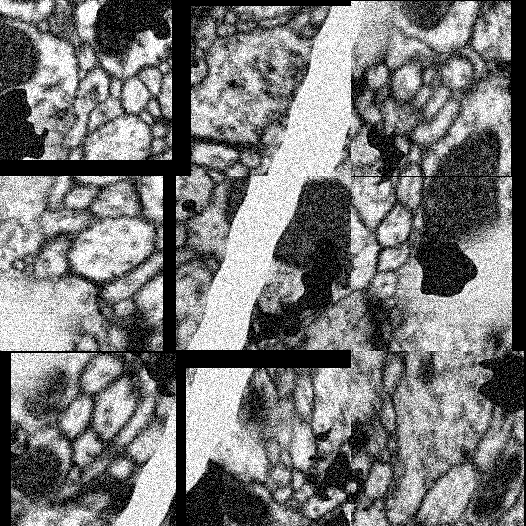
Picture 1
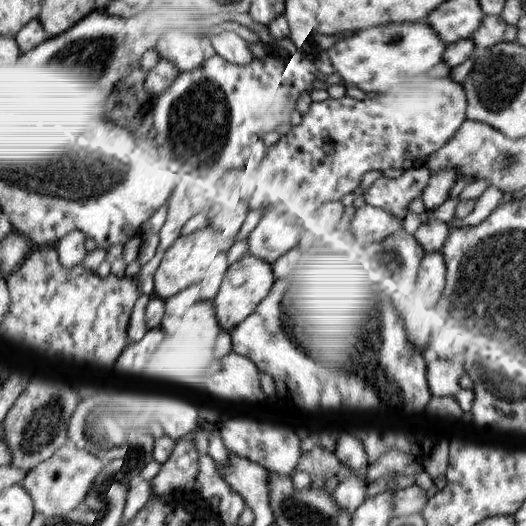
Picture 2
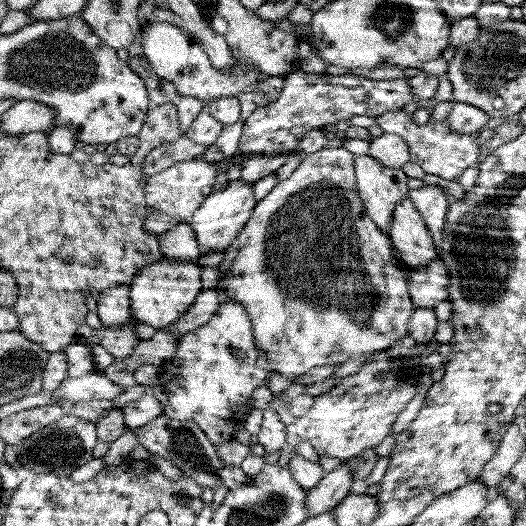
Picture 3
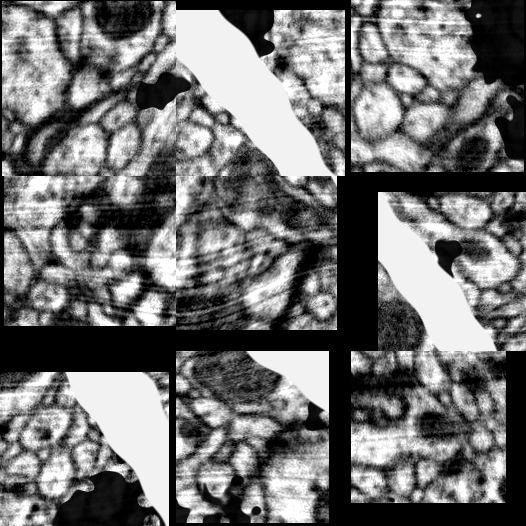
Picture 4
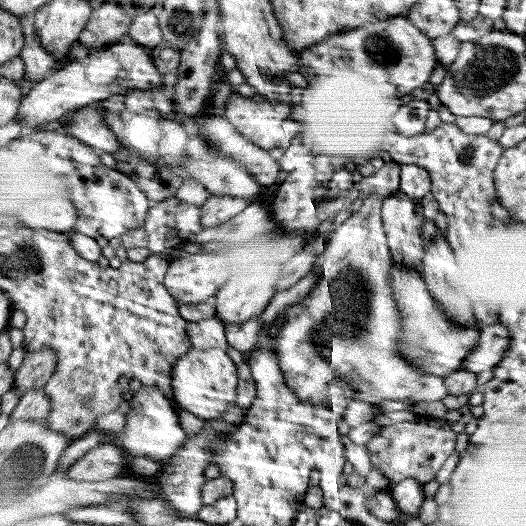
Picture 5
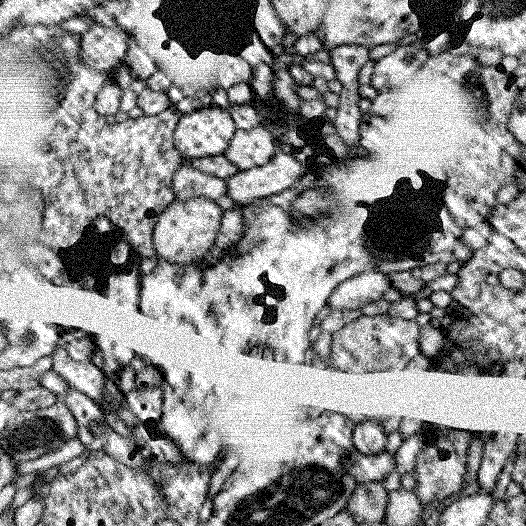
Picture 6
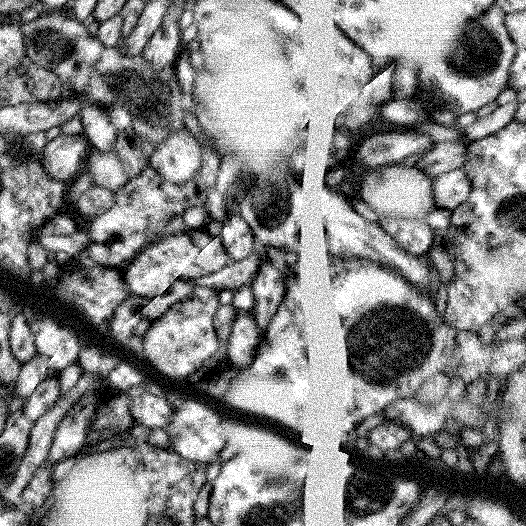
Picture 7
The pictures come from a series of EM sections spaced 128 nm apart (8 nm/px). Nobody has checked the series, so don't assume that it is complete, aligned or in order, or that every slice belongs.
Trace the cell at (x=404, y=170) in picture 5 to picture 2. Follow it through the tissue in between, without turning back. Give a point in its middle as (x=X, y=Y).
(x=369, y=224)

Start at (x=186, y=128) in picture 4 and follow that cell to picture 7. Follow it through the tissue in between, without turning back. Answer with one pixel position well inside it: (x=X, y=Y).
(x=181, y=158)

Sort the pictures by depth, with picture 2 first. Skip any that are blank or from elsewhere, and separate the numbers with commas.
2, 1, 3, 5, 6, 7, 4

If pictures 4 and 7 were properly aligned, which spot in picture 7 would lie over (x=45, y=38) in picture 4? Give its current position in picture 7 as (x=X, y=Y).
(x=359, y=78)

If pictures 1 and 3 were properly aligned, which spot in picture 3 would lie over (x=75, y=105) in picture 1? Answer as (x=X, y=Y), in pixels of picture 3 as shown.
(x=140, y=137)

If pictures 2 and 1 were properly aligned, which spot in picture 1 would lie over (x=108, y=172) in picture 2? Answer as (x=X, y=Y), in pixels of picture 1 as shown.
(x=27, y=71)

